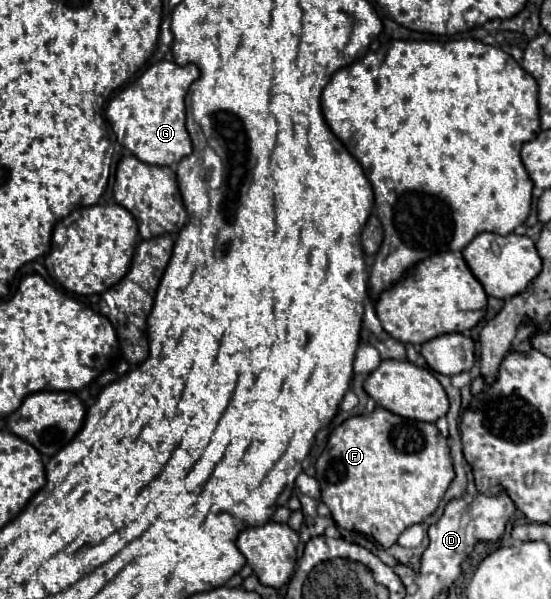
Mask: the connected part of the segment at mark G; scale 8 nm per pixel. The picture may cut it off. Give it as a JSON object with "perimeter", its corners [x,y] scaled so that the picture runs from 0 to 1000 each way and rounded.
{"perimeter":[[[283,104],[279,110],[265,114],[243,137],[236,137],[225,150],[196,170],[191,194],[200,204],[212,235],[232,247],[250,267],[283,277],[312,277],[323,274],[334,260],[348,257],[345,224],[338,217],[338,180],[334,164],[345,140],[359,130],[359,114],[352,107],[323,110],[319,104]]]}

